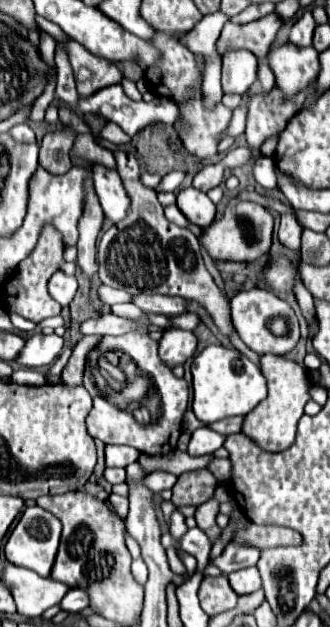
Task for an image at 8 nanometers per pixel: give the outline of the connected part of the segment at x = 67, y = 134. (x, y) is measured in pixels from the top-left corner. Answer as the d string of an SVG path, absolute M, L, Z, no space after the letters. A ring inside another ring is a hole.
M61 129L55 133L47 133L41 141L39 165L53 175L67 173L73 167L71 159L69 159L73 141L75 141L73 129Z

